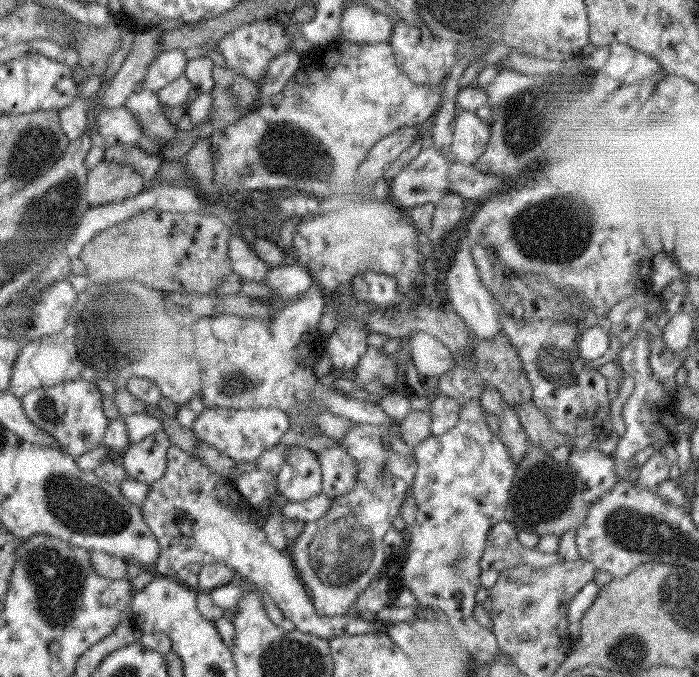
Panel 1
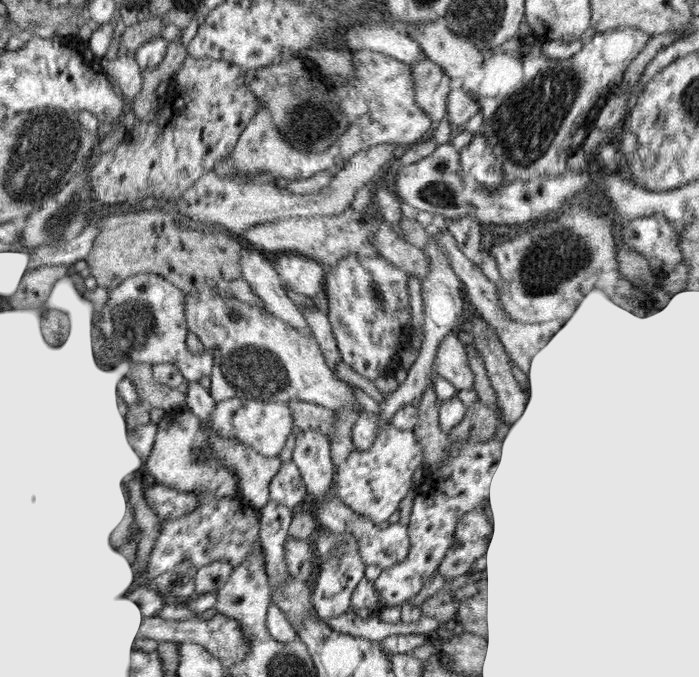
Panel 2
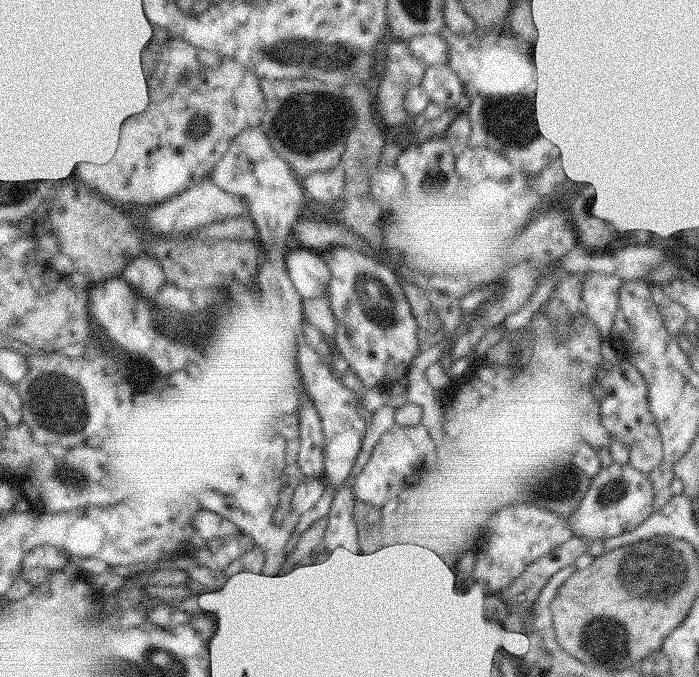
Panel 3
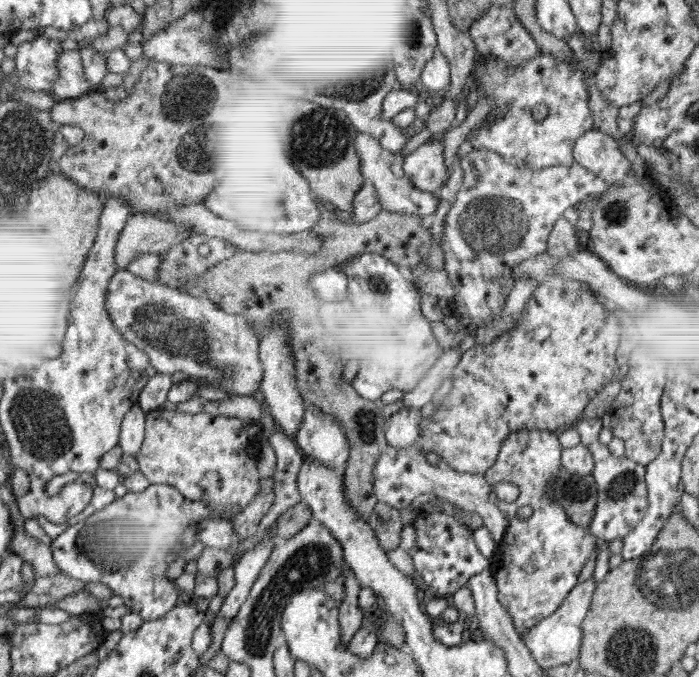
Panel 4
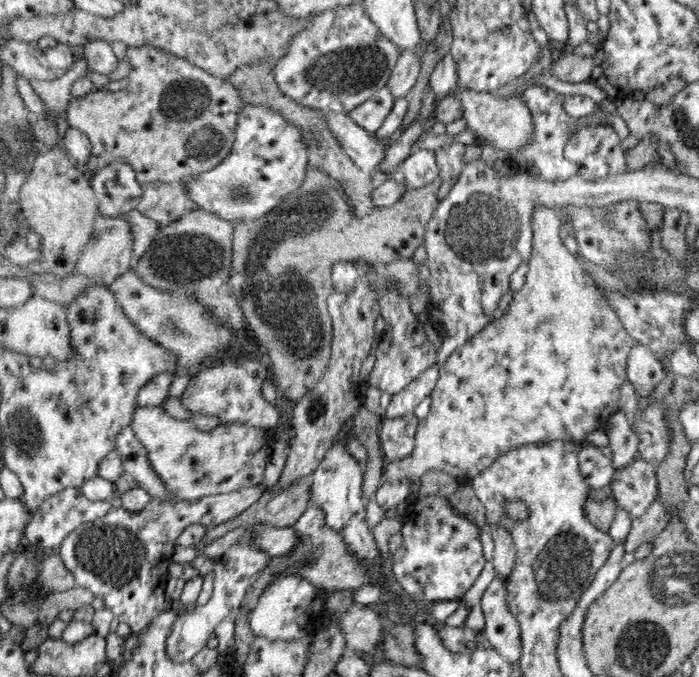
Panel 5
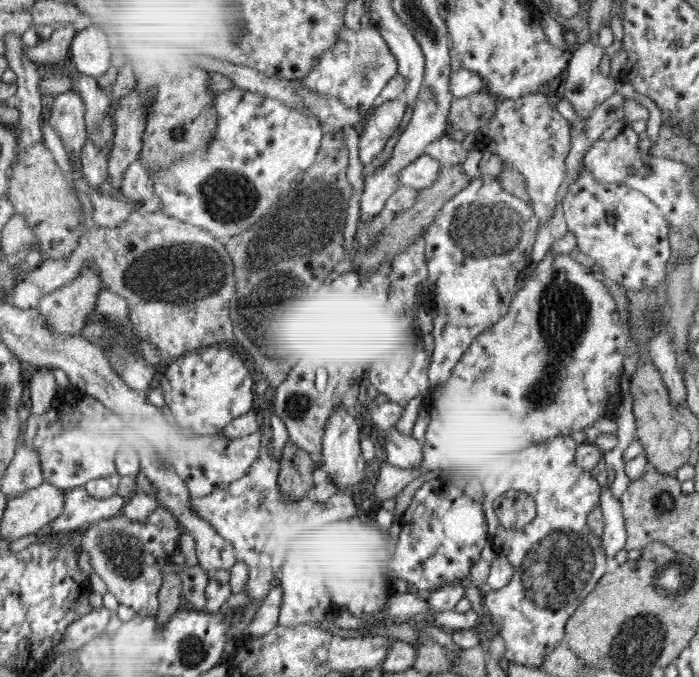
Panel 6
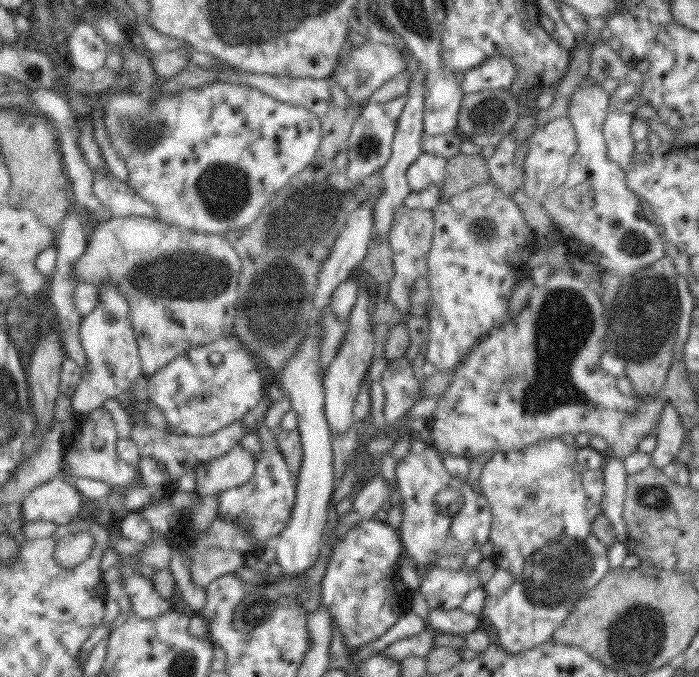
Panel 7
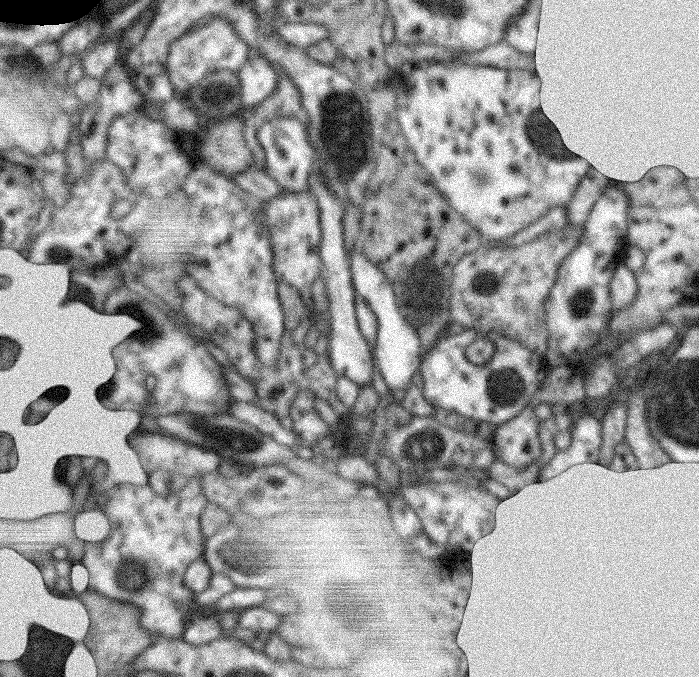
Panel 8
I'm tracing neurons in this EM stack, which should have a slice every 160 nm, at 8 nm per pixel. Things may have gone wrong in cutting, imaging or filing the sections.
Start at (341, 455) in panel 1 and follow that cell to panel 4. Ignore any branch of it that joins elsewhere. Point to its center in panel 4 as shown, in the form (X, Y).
(401, 474)

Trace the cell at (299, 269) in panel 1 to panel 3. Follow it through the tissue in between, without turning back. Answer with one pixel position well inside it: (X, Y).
(308, 273)

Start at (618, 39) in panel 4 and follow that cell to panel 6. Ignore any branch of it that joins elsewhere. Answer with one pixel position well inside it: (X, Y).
(676, 56)

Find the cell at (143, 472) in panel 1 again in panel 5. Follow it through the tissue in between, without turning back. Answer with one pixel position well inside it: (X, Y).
(231, 459)

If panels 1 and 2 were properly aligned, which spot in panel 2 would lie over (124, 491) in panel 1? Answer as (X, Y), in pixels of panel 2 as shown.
(128, 486)

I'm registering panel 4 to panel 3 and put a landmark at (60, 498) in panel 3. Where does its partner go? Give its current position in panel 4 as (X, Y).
(55, 521)

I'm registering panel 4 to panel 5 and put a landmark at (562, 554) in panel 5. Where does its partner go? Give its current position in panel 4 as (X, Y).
(557, 551)

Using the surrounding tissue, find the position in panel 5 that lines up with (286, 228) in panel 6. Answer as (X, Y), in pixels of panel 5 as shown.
(289, 215)

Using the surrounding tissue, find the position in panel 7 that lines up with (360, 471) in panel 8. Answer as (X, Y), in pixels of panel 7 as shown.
(340, 481)

